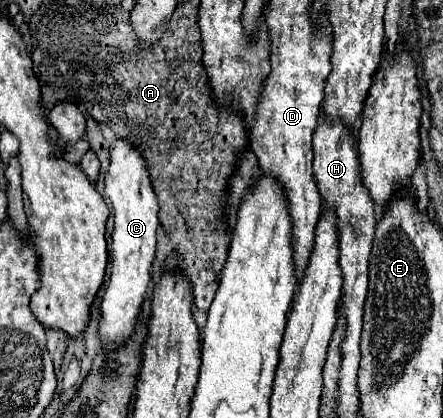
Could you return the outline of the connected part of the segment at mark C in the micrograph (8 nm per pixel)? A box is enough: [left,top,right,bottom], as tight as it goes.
[99,137,159,351]

